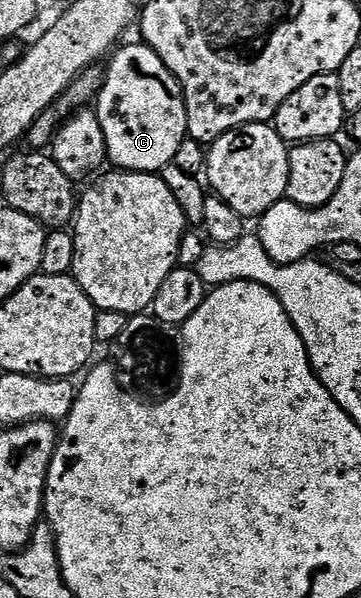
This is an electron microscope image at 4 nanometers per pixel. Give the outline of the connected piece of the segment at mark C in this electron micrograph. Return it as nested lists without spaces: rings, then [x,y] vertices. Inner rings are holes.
[[[123,45],[113,51],[112,57],[109,59],[110,67],[108,65],[105,67],[102,88],[98,91],[96,113],[103,126],[106,157],[111,163],[114,161],[118,165],[115,167],[119,171],[158,174],[165,166],[173,163],[176,148],[180,148],[180,144],[188,137],[186,132],[188,116],[182,89],[176,76],[172,76],[172,72],[168,72],[164,60],[160,60],[160,56],[156,56],[156,52],[152,52],[150,46],[137,45]]]

